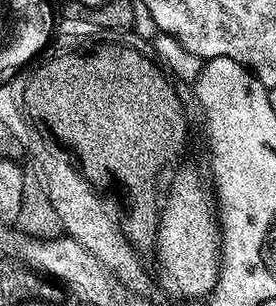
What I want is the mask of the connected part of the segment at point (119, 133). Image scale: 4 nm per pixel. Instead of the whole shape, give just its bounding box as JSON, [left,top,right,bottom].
[20,43,188,253]

